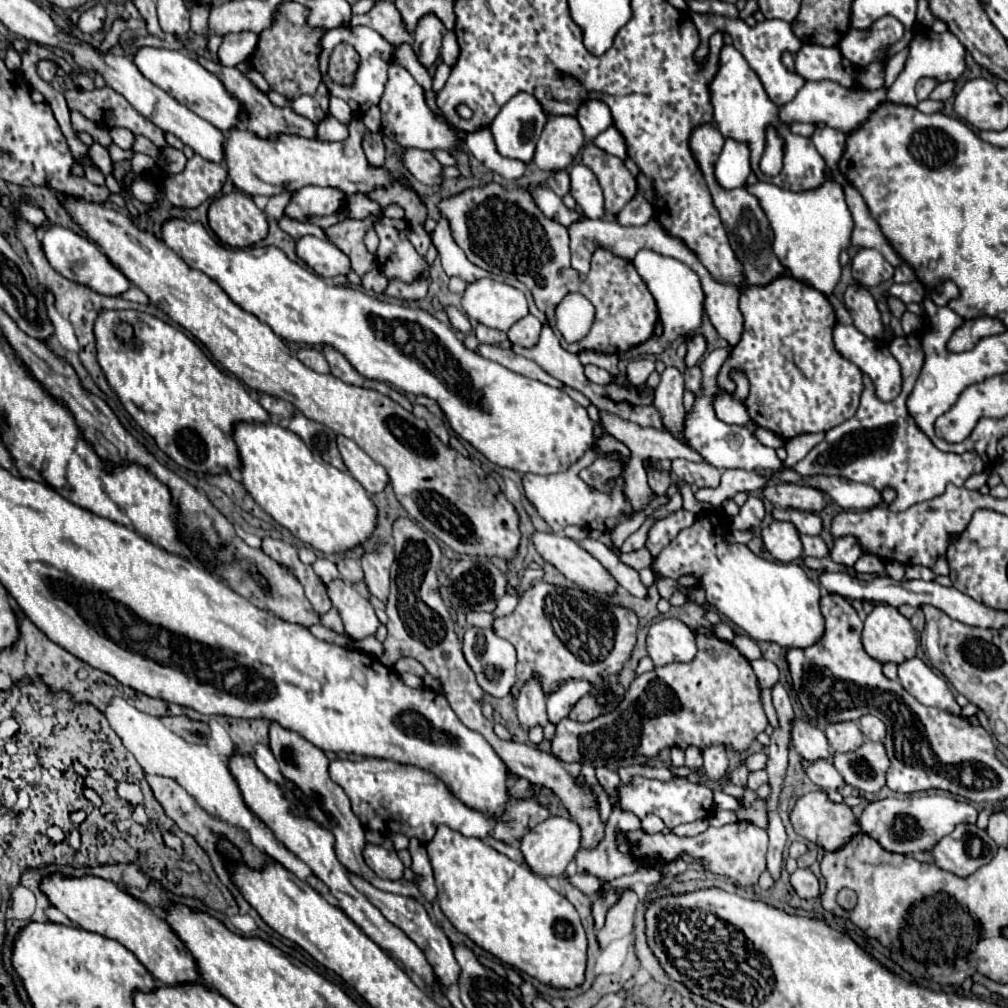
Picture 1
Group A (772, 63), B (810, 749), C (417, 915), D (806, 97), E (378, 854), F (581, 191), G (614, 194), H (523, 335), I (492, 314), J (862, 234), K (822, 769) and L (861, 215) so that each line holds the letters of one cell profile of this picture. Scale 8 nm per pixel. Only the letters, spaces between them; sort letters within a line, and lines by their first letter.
A
B
C
D
E
F
G
H
I
J L
K

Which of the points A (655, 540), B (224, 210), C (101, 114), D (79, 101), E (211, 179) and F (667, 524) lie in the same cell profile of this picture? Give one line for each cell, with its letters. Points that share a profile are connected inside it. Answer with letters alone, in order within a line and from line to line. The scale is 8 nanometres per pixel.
A F
B
C D
E

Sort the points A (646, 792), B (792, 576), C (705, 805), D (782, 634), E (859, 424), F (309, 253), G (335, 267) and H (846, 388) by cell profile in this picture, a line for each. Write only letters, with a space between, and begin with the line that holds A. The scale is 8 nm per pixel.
A C
B D
E
F G
H

